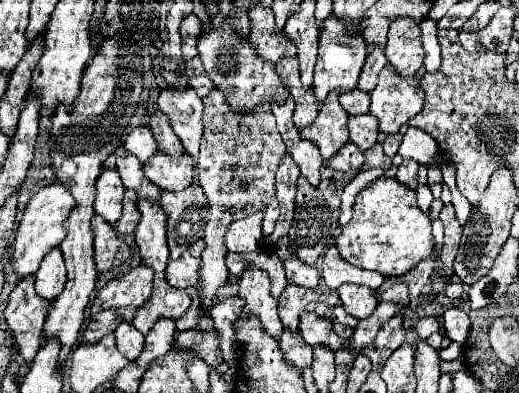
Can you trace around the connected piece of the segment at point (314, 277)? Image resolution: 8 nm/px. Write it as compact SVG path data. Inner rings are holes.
M290 258L290 260L284 260L284 270L286 270L286 278L290 284L298 284L304 288L318 288L320 276L314 266L308 266L300 262L298 258Z

